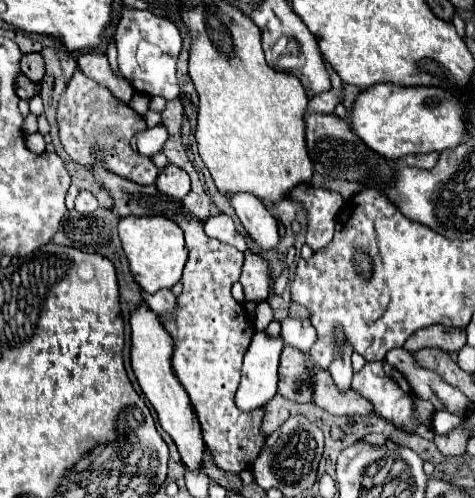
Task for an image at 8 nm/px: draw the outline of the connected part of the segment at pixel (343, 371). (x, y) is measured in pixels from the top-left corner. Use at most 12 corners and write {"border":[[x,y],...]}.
{"border":[[350,347],[332,361],[330,375],[338,391],[346,393],[352,385]]}

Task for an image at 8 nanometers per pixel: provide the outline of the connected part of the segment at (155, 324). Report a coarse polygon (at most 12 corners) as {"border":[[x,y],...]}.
{"border":[[144,303],[132,309],[132,371],[198,469],[206,447],[170,367],[174,341]]}

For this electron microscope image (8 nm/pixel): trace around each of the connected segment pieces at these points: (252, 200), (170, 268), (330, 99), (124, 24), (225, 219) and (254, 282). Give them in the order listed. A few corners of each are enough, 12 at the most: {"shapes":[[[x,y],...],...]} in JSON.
{"shapes":[[[254,195],[230,199],[246,233],[268,253],[280,243],[278,223]],[[166,217],[118,225],[144,293],[172,289],[188,259]],[[325,64],[332,89],[310,99],[308,107],[318,113],[334,113],[344,101],[342,79]],[[124,9],[118,67],[144,95],[182,95],[176,25]],[[228,215],[208,217],[204,231],[208,237],[220,239],[246,251],[244,237],[236,231]],[[246,251],[244,295],[254,303],[268,297],[268,263]]]}

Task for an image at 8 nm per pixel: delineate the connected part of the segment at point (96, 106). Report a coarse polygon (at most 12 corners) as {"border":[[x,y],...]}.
{"border":[[74,71],[58,105],[64,151],[140,185],[158,169],[130,141],[144,119]]}

